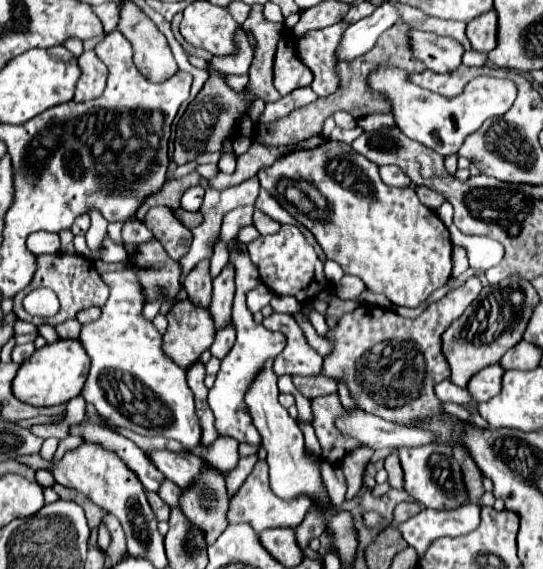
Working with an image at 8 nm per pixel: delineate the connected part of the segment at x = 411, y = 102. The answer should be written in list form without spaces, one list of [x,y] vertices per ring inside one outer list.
[[[399,68],[373,70],[369,76],[369,86],[389,98],[389,102],[393,106],[397,128],[405,136],[421,142],[423,146],[439,152],[441,156],[457,154],[459,146],[471,132],[475,132],[487,118],[505,114],[517,96],[517,88],[511,80],[479,76],[465,86],[463,94],[449,100],[431,90],[411,84],[407,78],[407,72],[399,70]]]

